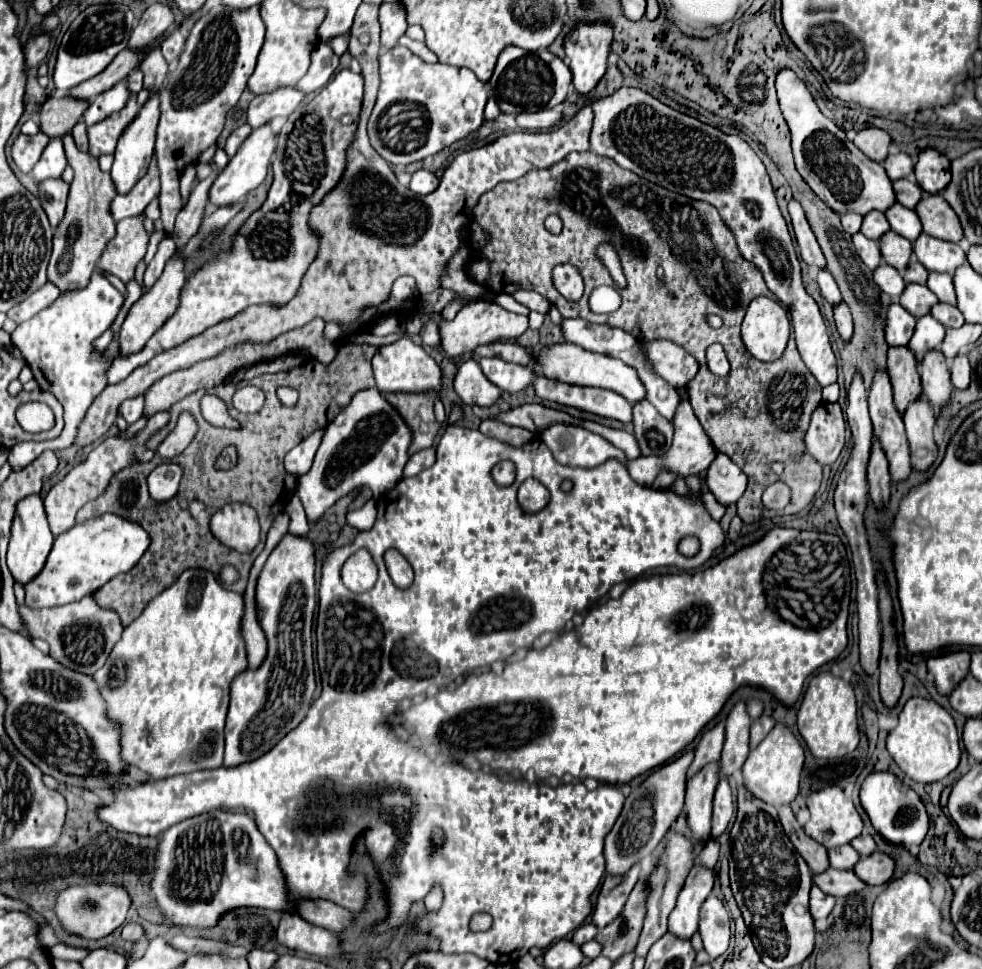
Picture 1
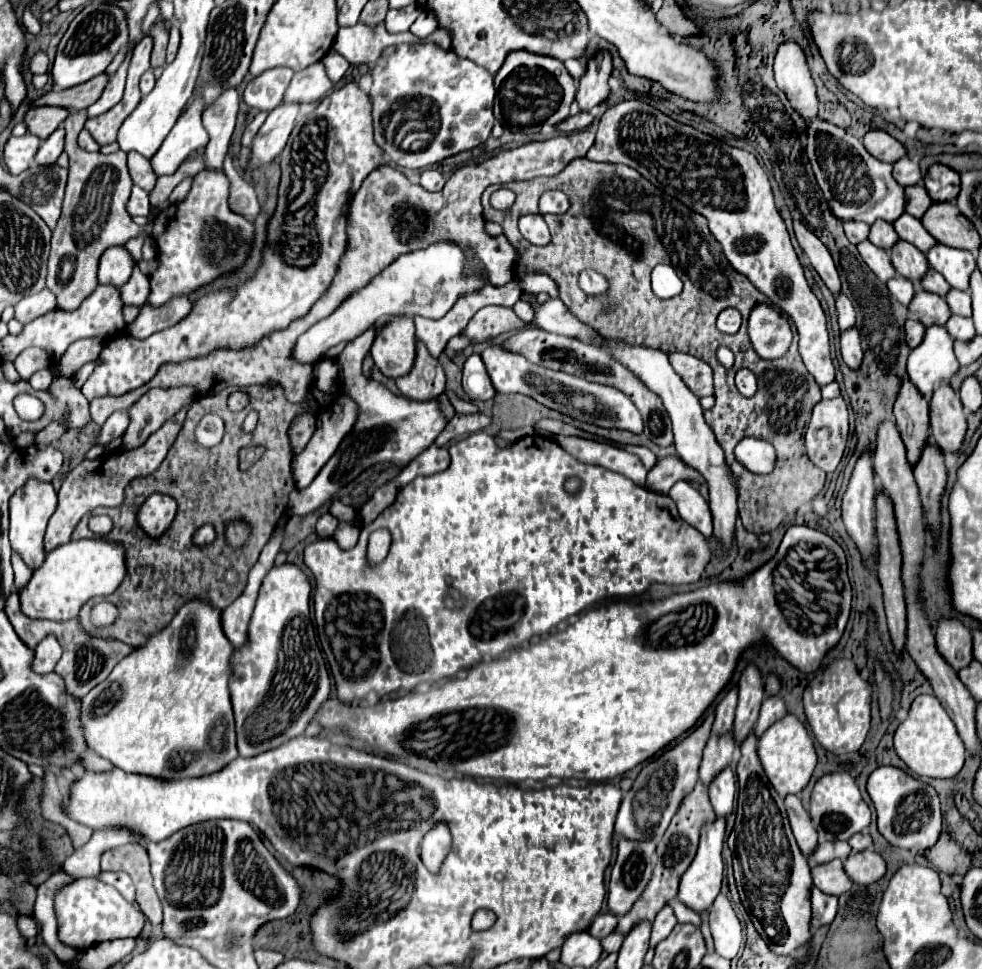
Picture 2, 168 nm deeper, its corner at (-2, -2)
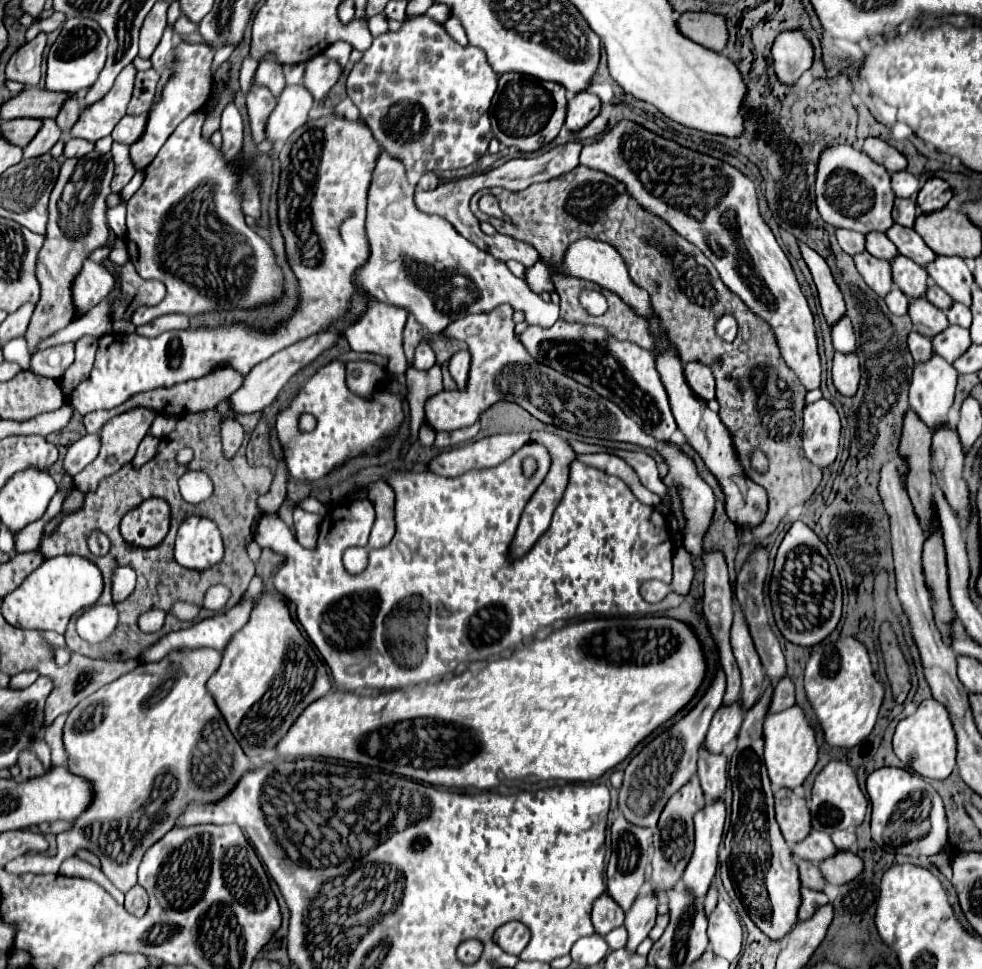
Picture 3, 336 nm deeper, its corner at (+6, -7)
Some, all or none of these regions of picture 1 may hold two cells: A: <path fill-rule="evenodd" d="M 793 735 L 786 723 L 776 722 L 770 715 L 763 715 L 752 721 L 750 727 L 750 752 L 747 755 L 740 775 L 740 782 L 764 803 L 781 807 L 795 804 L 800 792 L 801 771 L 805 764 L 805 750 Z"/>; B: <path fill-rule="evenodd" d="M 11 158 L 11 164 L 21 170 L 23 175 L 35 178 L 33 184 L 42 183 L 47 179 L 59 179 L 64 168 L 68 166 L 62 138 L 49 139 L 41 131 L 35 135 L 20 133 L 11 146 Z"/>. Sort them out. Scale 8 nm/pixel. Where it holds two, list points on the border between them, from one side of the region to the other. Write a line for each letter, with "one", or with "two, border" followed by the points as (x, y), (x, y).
A: two, border (776, 722), (759, 743), (750, 749)
B: two, border (50, 139), (42, 149), (40, 156), (32, 167), (30, 175)

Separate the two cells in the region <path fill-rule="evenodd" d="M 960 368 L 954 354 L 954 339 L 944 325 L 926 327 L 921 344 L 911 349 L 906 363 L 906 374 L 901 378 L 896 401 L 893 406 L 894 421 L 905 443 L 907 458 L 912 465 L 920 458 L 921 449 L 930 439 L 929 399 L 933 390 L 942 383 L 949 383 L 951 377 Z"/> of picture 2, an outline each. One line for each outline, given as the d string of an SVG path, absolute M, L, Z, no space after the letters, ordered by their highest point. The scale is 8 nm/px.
M944 325L926 327L921 344L911 349L906 363L911 382L928 399L940 384L949 383L959 368L954 339Z
M907 373L901 378L892 411L906 446L907 458L914 465L927 439L931 438L929 399L913 385Z

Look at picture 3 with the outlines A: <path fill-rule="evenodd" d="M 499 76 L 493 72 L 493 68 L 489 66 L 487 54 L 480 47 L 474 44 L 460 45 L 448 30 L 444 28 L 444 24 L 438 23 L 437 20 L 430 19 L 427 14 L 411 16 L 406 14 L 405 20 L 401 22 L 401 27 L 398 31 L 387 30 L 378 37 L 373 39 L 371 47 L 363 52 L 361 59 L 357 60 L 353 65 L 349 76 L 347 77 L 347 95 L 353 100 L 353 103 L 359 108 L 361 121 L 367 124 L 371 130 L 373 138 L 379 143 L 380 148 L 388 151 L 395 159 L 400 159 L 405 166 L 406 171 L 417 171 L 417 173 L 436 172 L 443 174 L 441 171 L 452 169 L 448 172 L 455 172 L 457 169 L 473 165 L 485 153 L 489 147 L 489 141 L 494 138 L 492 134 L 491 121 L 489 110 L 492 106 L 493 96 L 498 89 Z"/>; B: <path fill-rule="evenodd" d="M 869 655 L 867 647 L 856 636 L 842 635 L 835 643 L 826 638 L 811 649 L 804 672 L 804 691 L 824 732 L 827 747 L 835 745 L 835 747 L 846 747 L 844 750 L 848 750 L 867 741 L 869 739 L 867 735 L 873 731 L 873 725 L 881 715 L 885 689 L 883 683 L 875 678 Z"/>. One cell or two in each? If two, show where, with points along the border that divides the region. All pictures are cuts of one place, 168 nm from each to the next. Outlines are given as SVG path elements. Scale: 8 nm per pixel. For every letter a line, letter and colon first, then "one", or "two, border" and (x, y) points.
A: one
B: one

